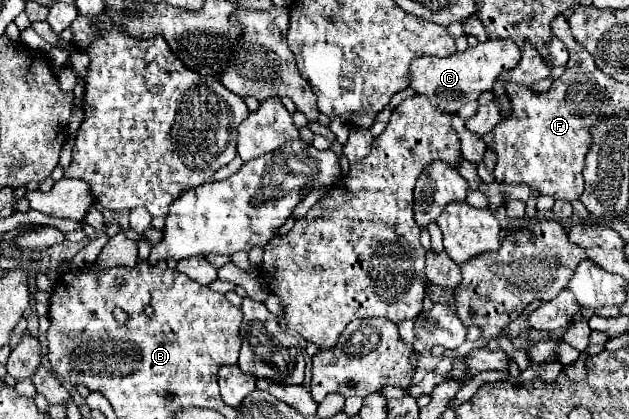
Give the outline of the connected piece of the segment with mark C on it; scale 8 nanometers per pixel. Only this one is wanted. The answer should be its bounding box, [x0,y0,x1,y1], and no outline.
[409,39,521,113]

